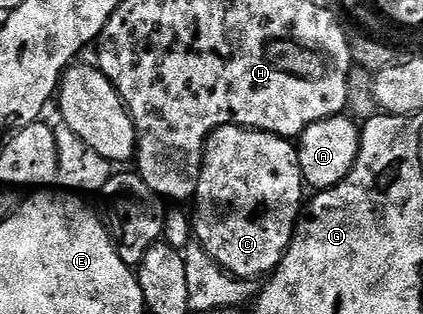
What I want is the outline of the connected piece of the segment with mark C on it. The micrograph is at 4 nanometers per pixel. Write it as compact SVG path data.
M225 126L219 130L213 130L210 133L209 140L206 141L205 150L202 151L202 171L200 172L200 180L196 184L196 192L192 199L192 207L194 206L194 234L198 237L195 238L197 245L203 246L208 252L208 256L212 256L212 260L216 260L216 264L220 264L235 278L258 280L261 279L261 274L263 276L273 274L292 240L295 225L303 213L304 198L302 202L302 190L304 191L304 183L300 172L298 147L291 139L281 138L263 130L248 130L245 126Z

